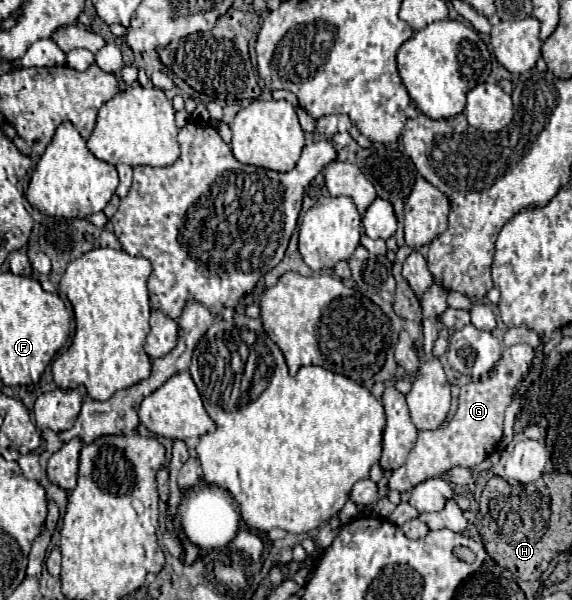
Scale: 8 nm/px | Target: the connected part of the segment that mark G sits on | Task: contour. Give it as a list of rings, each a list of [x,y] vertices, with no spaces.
[[[514,344],[504,350],[502,358],[498,360],[490,376],[486,376],[486,380],[472,380],[464,384],[458,396],[458,410],[454,412],[448,426],[418,434],[418,442],[412,448],[406,464],[392,472],[388,488],[398,492],[408,492],[416,484],[428,478],[444,478],[448,470],[454,466],[472,468],[480,464],[484,458],[488,458],[496,450],[502,438],[504,410],[512,402],[516,386],[522,382],[522,376],[528,372],[532,358],[534,350],[528,344]]]

